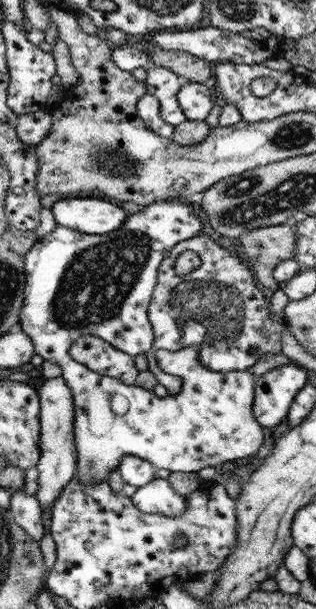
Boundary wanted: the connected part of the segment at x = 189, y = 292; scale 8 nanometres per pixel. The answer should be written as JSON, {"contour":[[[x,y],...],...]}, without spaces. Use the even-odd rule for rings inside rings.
{"contour":[[[200,233],[191,239],[180,241],[172,247],[169,255],[164,257],[157,270],[157,283],[154,287],[148,305],[148,318],[154,330],[154,344],[146,353],[148,358],[149,372],[152,372],[158,384],[167,388],[167,392],[176,396],[180,394],[182,383],[180,377],[172,377],[158,364],[159,353],[168,351],[182,351],[184,348],[193,348],[200,353],[202,366],[212,371],[247,371],[253,367],[262,355],[282,354],[282,335],[289,331],[285,321],[284,312],[282,317],[272,317],[268,311],[269,293],[265,291],[260,283],[254,281],[249,261],[242,261],[240,257],[232,255],[230,251],[222,247],[222,239],[219,243],[212,236]],[[184,250],[197,252],[201,263],[186,276],[177,275],[174,265]]]}

